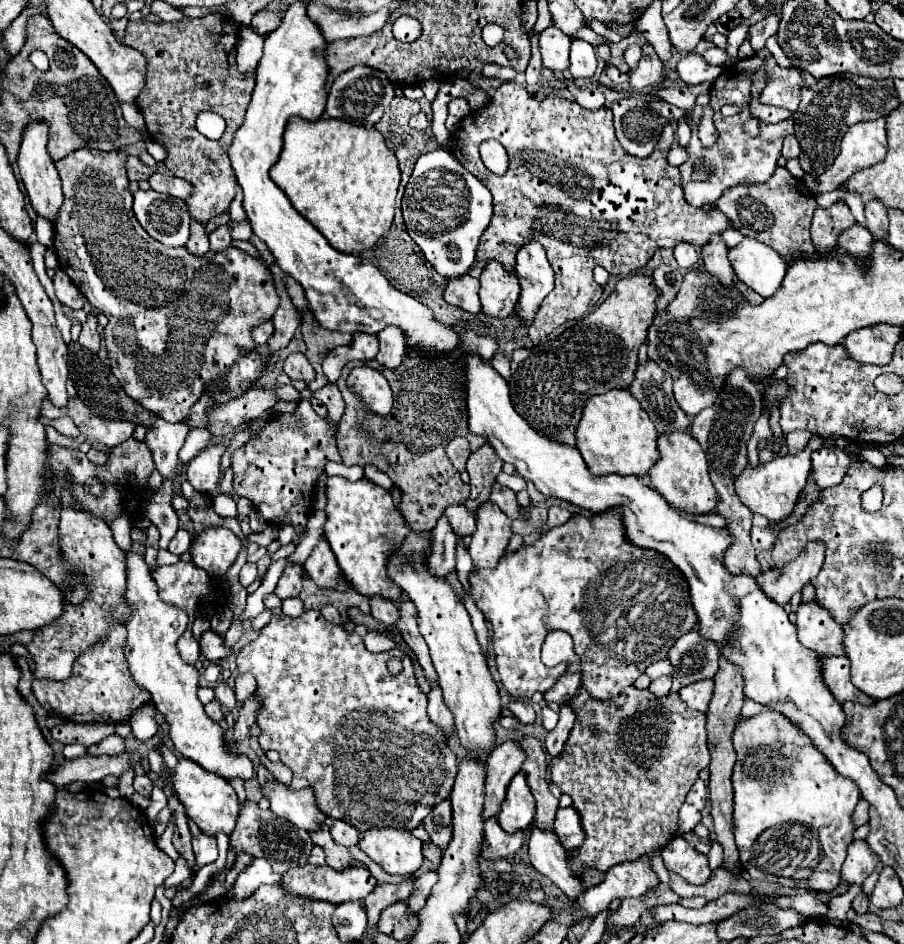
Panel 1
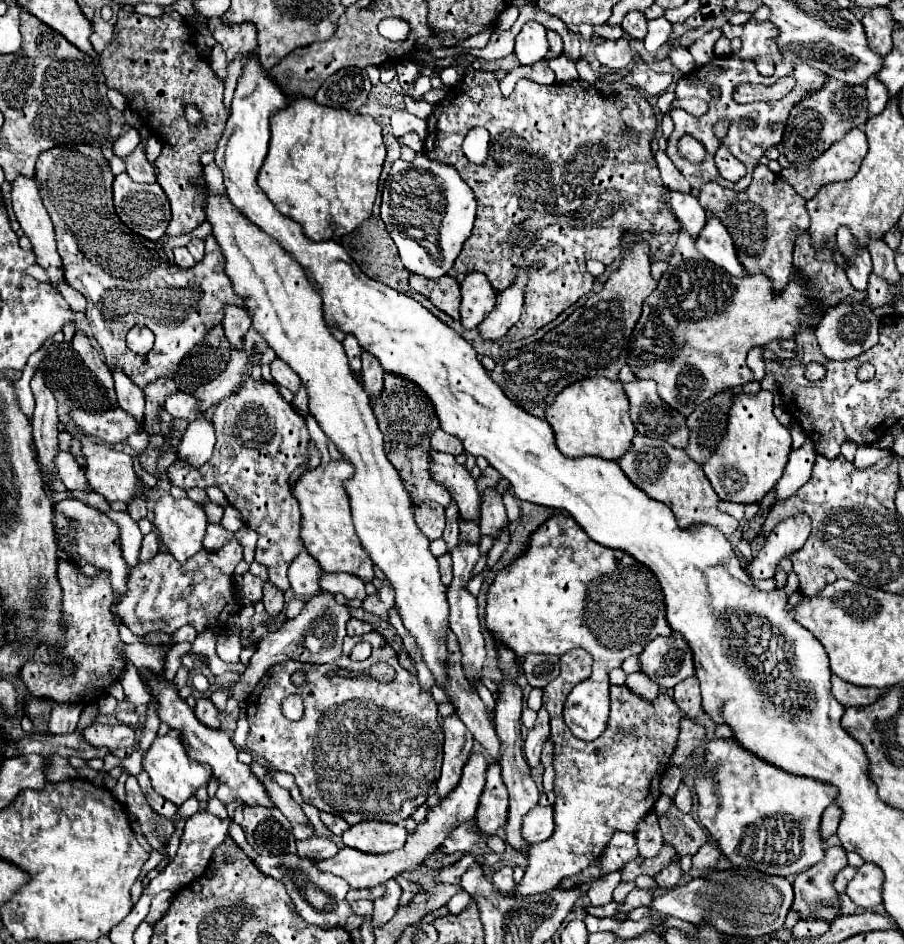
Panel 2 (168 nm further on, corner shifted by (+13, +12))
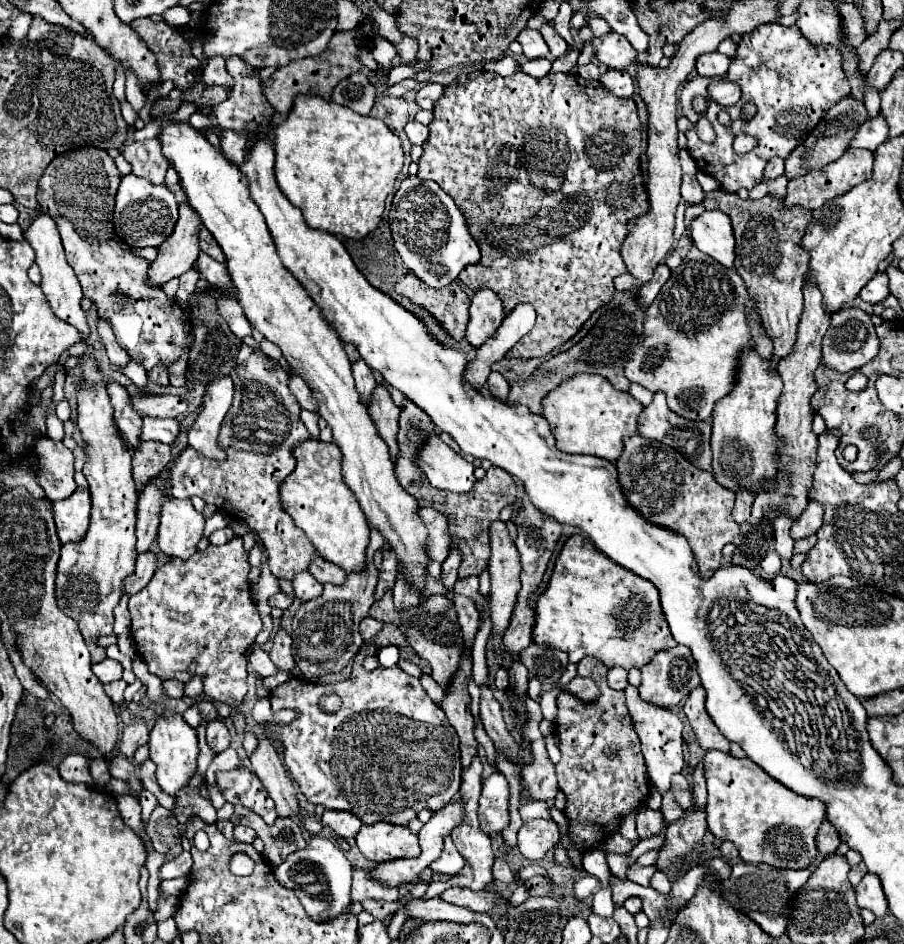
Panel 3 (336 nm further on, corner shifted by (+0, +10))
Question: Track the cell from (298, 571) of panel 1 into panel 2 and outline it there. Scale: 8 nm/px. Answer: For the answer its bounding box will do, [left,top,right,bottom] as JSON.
[263,583,285,619]

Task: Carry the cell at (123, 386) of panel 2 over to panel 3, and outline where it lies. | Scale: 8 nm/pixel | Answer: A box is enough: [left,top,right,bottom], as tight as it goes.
[98,319,132,367]

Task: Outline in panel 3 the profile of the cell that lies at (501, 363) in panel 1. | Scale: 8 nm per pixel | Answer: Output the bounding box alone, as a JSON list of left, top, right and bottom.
[486,371,510,399]

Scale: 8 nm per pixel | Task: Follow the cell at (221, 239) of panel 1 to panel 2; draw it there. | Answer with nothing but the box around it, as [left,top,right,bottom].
[187,237,205,263]

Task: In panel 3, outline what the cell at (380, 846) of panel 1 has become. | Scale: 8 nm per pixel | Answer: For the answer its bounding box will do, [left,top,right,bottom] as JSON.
[356,823,418,863]

